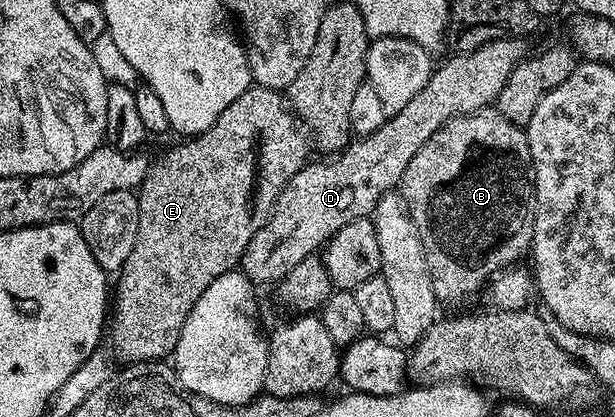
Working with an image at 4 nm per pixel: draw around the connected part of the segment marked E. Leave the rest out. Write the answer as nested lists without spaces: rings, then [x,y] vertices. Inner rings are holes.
[[[251,84],[250,89],[248,91],[244,91],[244,95],[240,95],[240,99],[236,99],[236,103],[231,103],[229,107],[224,107],[224,111],[220,115],[220,119],[216,119],[216,123],[212,123],[212,127],[208,127],[208,131],[204,131],[203,133],[199,133],[197,135],[191,136],[189,139],[183,140],[186,141],[183,145],[174,145],[170,150],[167,151],[166,154],[163,155],[159,161],[155,160],[149,171],[146,173],[145,179],[142,181],[140,188],[137,190],[136,196],[138,198],[138,234],[136,235],[136,247],[132,247],[132,255],[128,255],[128,259],[125,263],[122,264],[120,272],[117,274],[116,280],[118,280],[118,290],[113,290],[112,293],[112,312],[108,317],[108,345],[110,341],[109,348],[113,350],[115,354],[119,353],[120,356],[123,357],[126,363],[135,363],[135,362],[143,362],[143,361],[159,361],[161,362],[163,359],[169,358],[171,354],[173,354],[174,348],[176,347],[176,343],[179,339],[182,338],[182,328],[184,327],[184,323],[190,320],[190,312],[192,311],[192,307],[196,307],[198,305],[198,300],[200,299],[200,295],[204,295],[204,291],[208,291],[208,283],[212,283],[216,279],[220,279],[220,275],[224,275],[225,273],[231,272],[241,262],[242,256],[244,255],[244,251],[248,247],[248,243],[252,243],[252,235],[256,235],[256,231],[260,231],[260,227],[264,227],[264,223],[269,219],[271,213],[274,211],[274,204],[278,202],[278,197],[284,191],[284,187],[288,183],[288,179],[292,179],[292,175],[296,175],[302,170],[302,166],[307,164],[308,156],[306,157],[306,141],[307,138],[304,136],[303,130],[299,128],[296,124],[295,114],[292,112],[287,98],[283,96],[279,90],[276,89],[266,89],[262,85]]]

